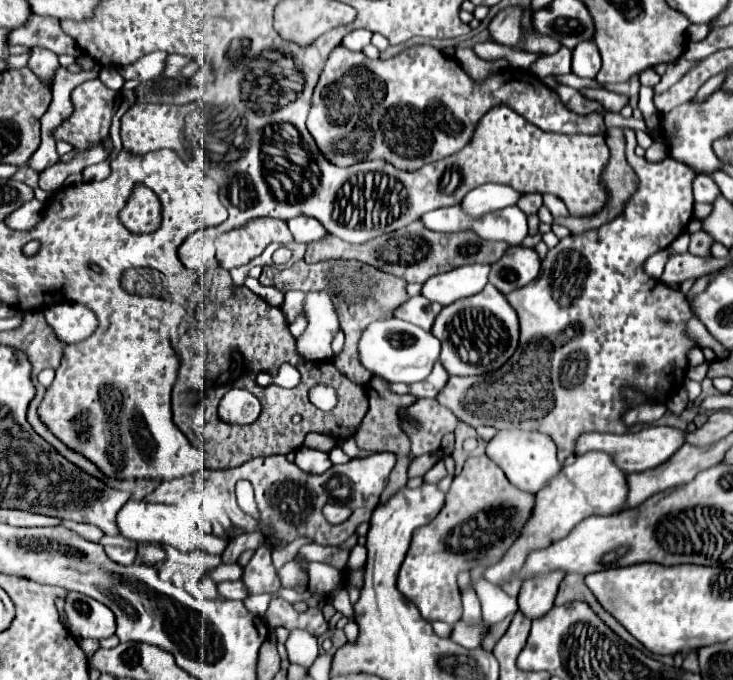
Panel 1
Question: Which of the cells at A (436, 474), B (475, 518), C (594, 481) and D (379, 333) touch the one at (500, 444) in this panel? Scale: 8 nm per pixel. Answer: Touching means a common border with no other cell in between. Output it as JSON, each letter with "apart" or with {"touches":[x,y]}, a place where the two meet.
{"A":"apart","B":{"touches":[505,475]},"C":{"touches":[550,481]},"D":"apart"}

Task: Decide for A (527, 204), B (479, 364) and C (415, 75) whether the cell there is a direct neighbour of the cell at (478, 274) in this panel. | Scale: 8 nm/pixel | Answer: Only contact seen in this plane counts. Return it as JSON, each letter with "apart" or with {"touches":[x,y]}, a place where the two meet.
{"A":"apart","B":{"touches":[466,298]},"C":"apart"}

